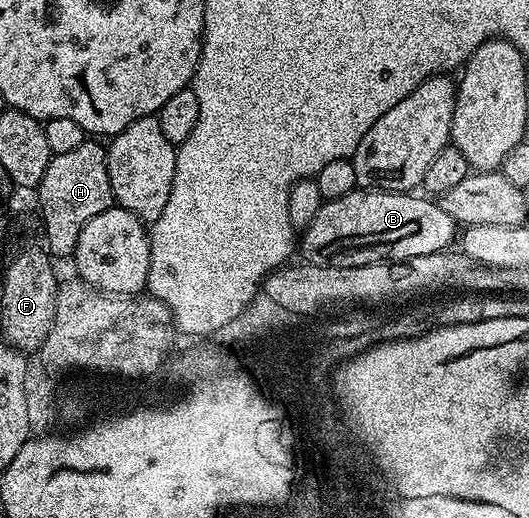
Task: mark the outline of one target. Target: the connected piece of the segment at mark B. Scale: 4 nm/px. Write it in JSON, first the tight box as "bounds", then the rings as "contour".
{"bounds":[300,187,459,267],"contour":[[[359,187],[348,195],[340,195],[340,199],[323,200],[312,223],[301,230],[300,253],[302,249],[306,256],[303,258],[320,267],[360,267],[385,261],[397,263],[449,250],[459,233],[458,222],[444,211],[442,204],[429,196]]]}

